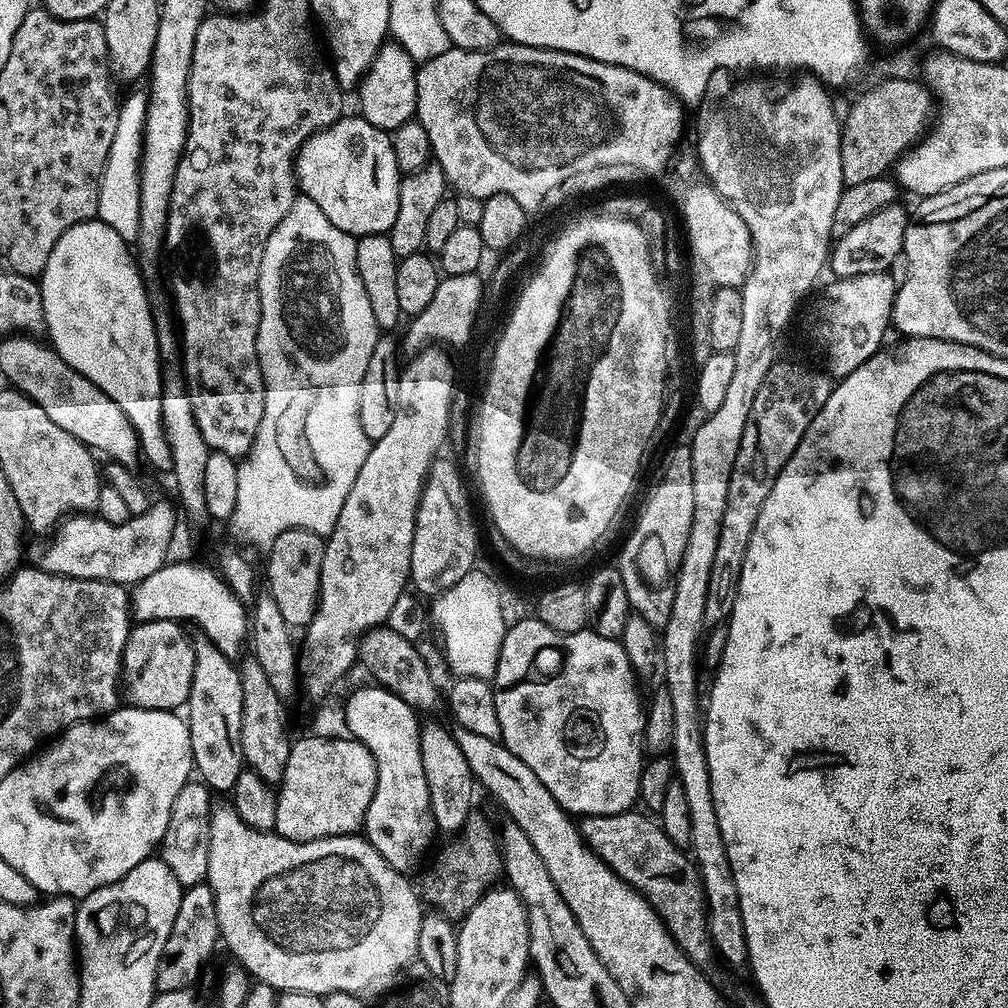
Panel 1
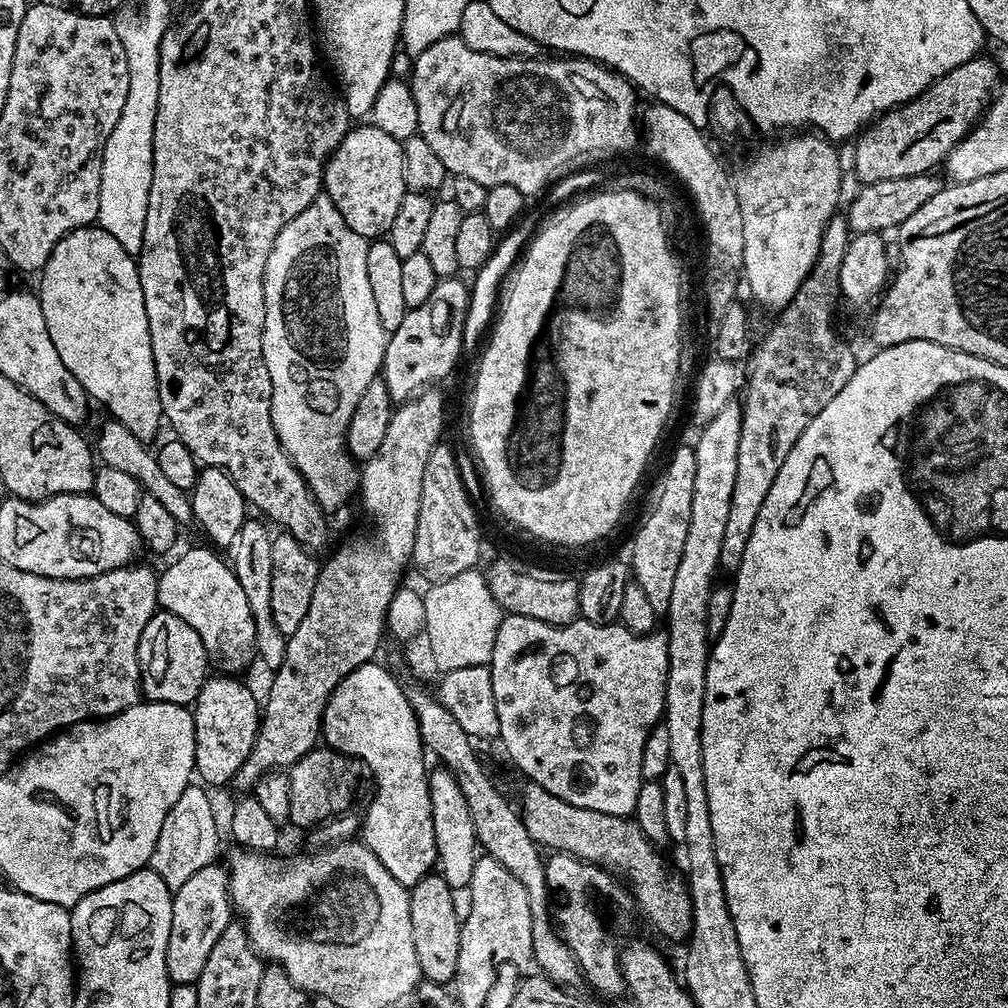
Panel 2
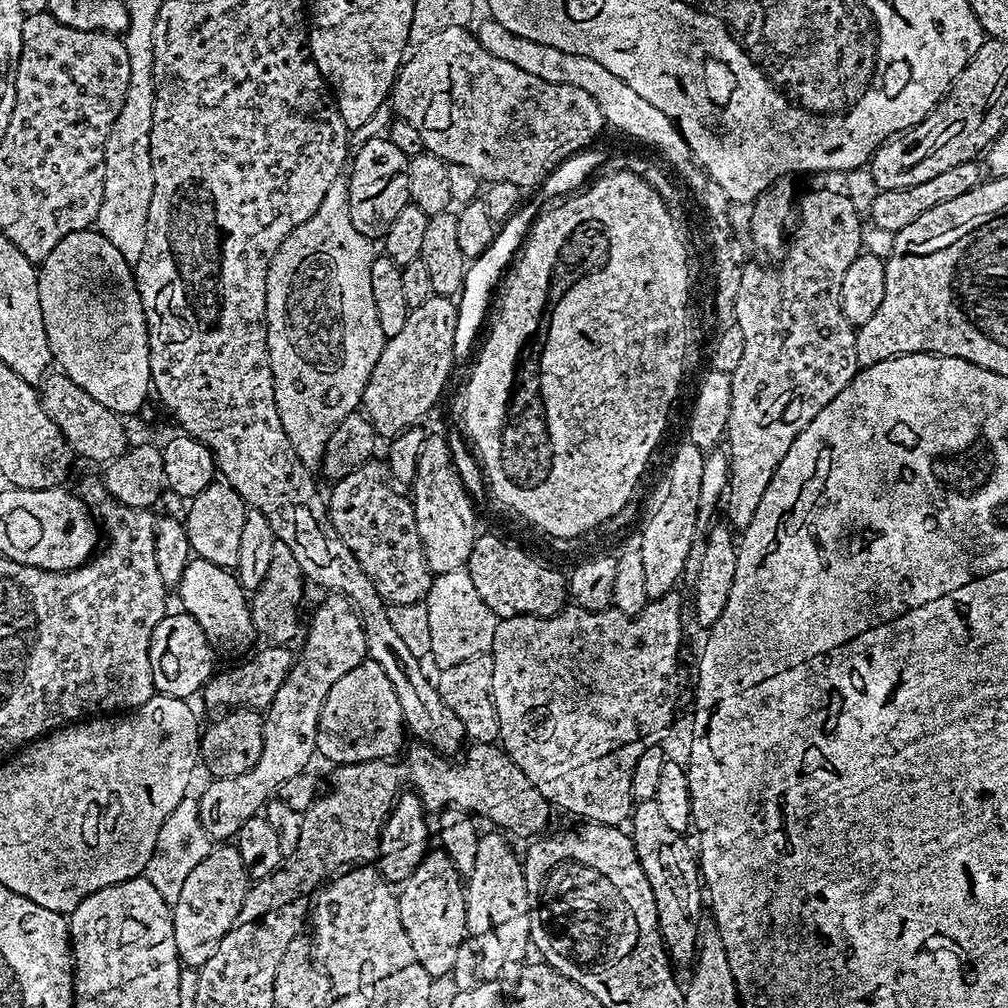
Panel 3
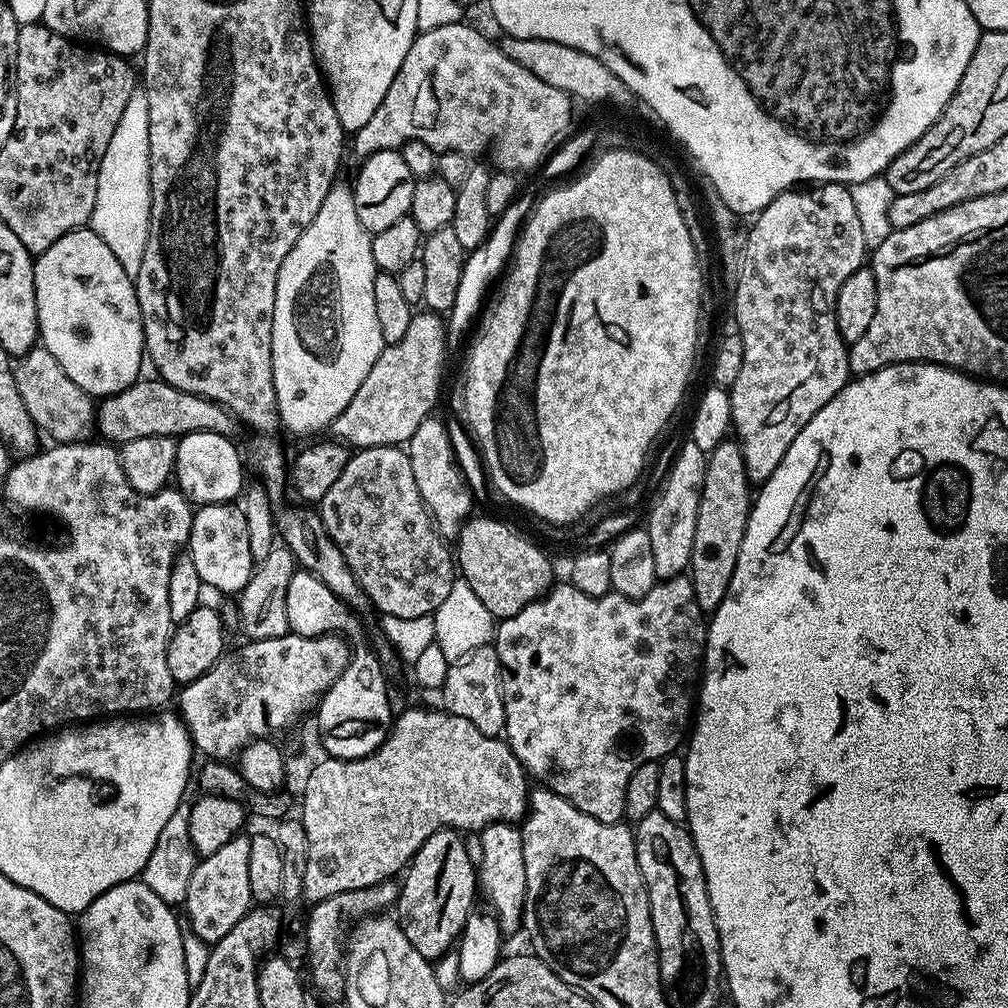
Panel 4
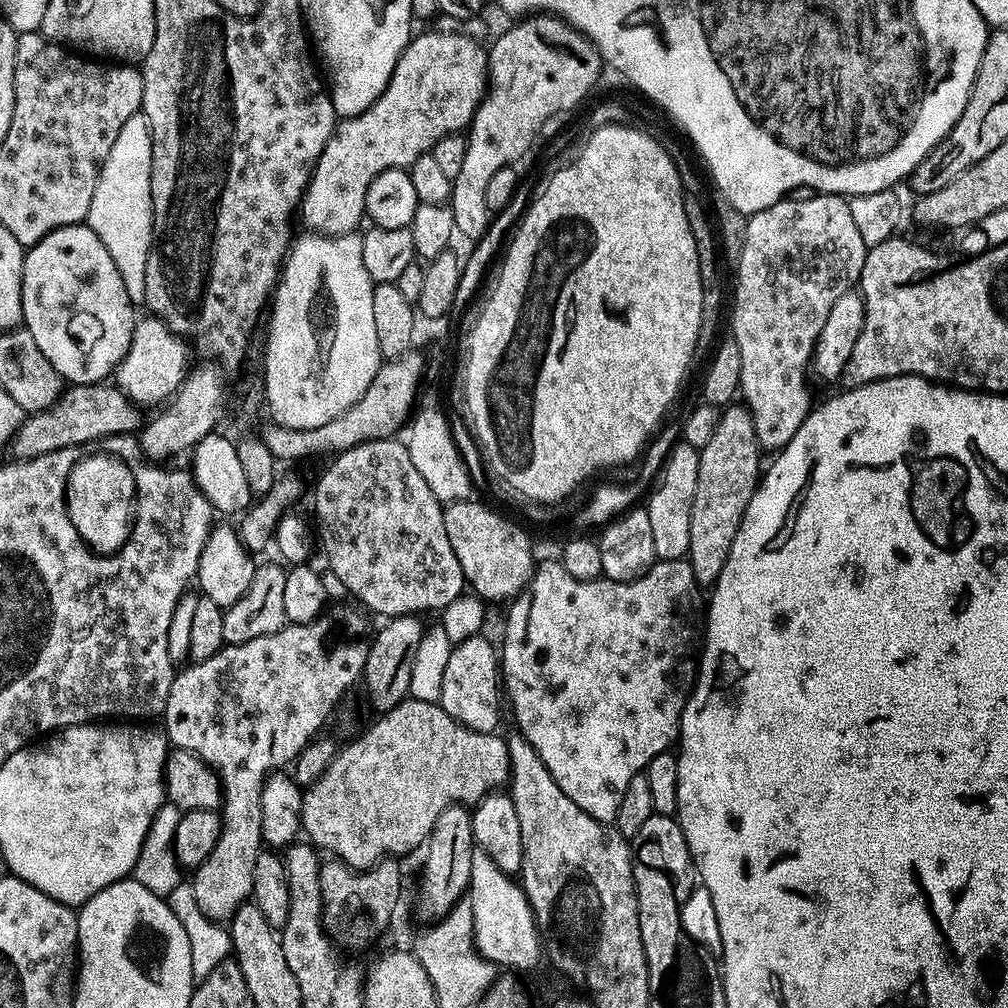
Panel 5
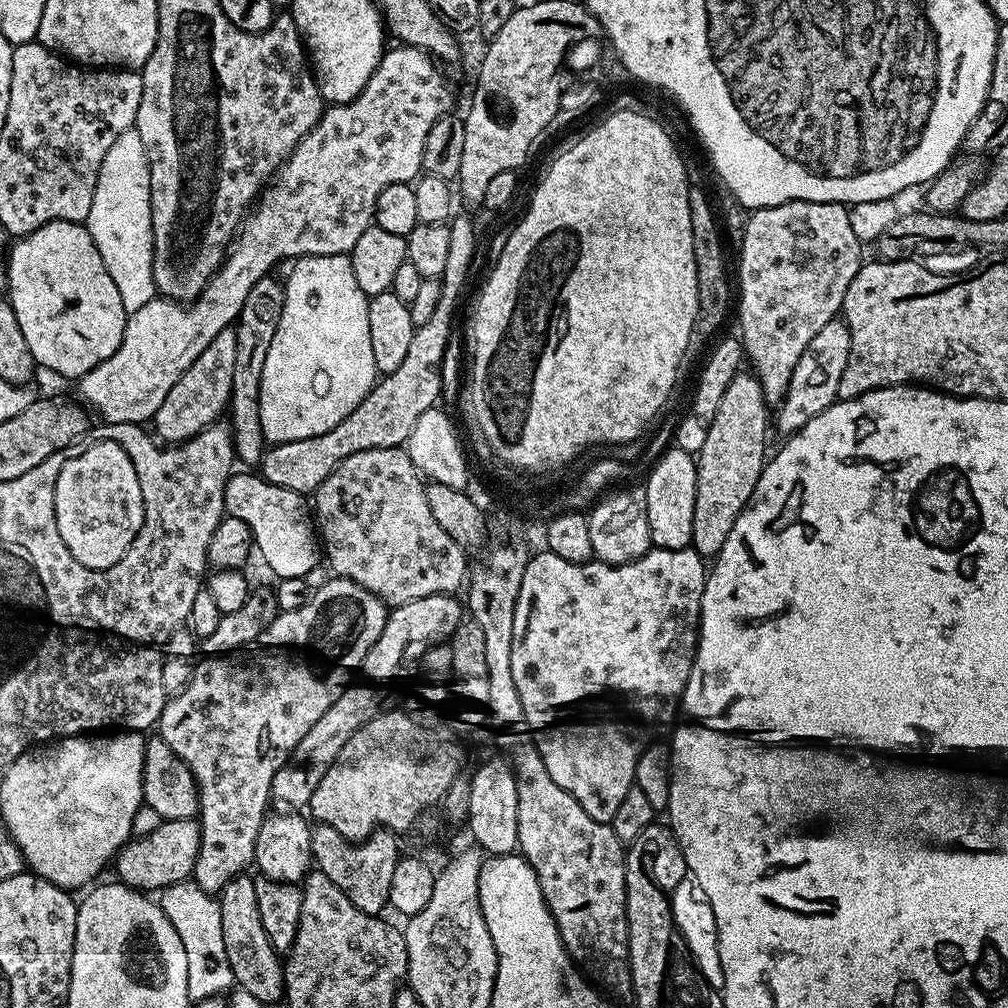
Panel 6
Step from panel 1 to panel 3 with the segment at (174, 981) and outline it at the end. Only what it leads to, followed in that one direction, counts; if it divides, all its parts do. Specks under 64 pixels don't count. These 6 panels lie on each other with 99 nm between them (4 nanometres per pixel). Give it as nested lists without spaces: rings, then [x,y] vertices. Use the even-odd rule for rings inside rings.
[[[235,846],[213,847],[212,852],[187,875],[178,902],[171,905],[174,946],[183,967],[198,970],[210,954],[218,950],[218,942],[222,942],[226,930],[234,926],[242,902],[246,902],[249,887],[248,871],[242,866],[242,854],[238,854]]]

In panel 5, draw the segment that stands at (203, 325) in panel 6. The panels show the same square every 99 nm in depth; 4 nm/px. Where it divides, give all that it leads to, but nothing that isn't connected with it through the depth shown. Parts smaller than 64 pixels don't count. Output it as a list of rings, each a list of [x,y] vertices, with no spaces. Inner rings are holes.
[[[424,32],[413,35],[404,47],[404,53],[396,60],[394,74],[378,97],[362,114],[345,116],[332,131],[326,150],[316,163],[308,190],[300,201],[299,219],[304,219],[305,229],[326,236],[345,236],[347,232],[359,229],[360,219],[365,219],[366,190],[370,182],[382,170],[412,167],[412,163],[422,155],[431,153],[435,144],[444,136],[463,133],[472,123],[480,101],[488,90],[488,53],[485,45],[463,36],[460,32]],[[155,318],[147,319],[137,319],[136,328],[132,331],[130,346],[124,357],[120,359],[119,366],[116,367],[114,383],[137,406],[145,406],[144,404],[160,406],[176,395],[180,383],[190,371],[189,345],[175,332],[170,331],[162,321]]]

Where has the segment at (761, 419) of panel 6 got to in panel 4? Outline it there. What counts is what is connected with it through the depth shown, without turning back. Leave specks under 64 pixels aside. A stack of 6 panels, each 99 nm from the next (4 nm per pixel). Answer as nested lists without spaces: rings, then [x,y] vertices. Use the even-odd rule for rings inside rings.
[[[725,438],[715,450],[707,453],[706,459],[708,465],[702,482],[702,498],[698,502],[698,522],[694,525],[694,550],[690,550],[688,572],[694,586],[694,598],[698,598],[698,606],[704,613],[711,614],[718,606],[722,606],[730,578],[734,578],[734,566],[738,566],[738,550],[742,550],[742,538],[746,534],[746,522],[752,512],[754,492],[744,474],[742,450],[735,439]]]

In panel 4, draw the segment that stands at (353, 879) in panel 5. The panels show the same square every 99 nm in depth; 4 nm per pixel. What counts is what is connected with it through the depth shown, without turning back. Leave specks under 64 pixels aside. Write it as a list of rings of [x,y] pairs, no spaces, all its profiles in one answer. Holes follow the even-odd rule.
[[[395,879],[391,880],[383,880],[380,884],[375,884],[374,886],[370,886],[369,888],[363,888],[362,890],[350,890],[349,892],[343,892],[342,894],[334,894],[330,898],[326,898],[325,900],[319,900],[318,903],[311,905],[307,910],[308,912],[308,921],[304,924],[304,948],[308,951],[308,976],[307,979],[310,981],[312,979],[312,984],[314,987],[320,991],[320,996],[324,1000],[338,1000],[338,1002],[344,1000],[344,965],[346,963],[346,937],[353,931],[355,925],[359,924],[360,921],[368,919],[370,916],[375,916],[377,914],[383,913],[385,911],[384,908],[387,904],[390,906],[395,905],[399,898],[401,885],[397,883]]]

